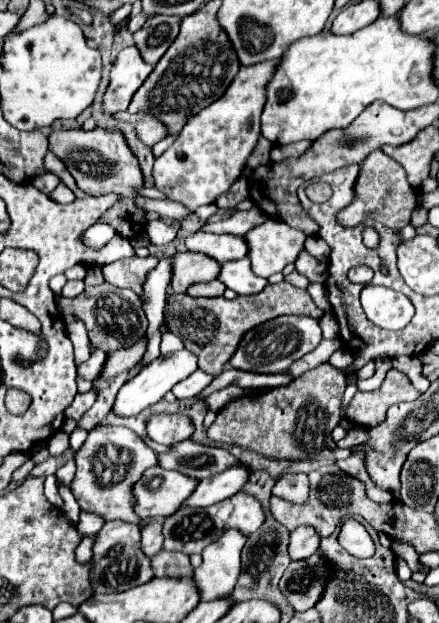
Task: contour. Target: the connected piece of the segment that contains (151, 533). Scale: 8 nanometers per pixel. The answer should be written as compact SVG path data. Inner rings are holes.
M154 519L150 525L142 527L142 551L148 557L154 557L158 551L162 551L164 535L162 535L162 521Z

